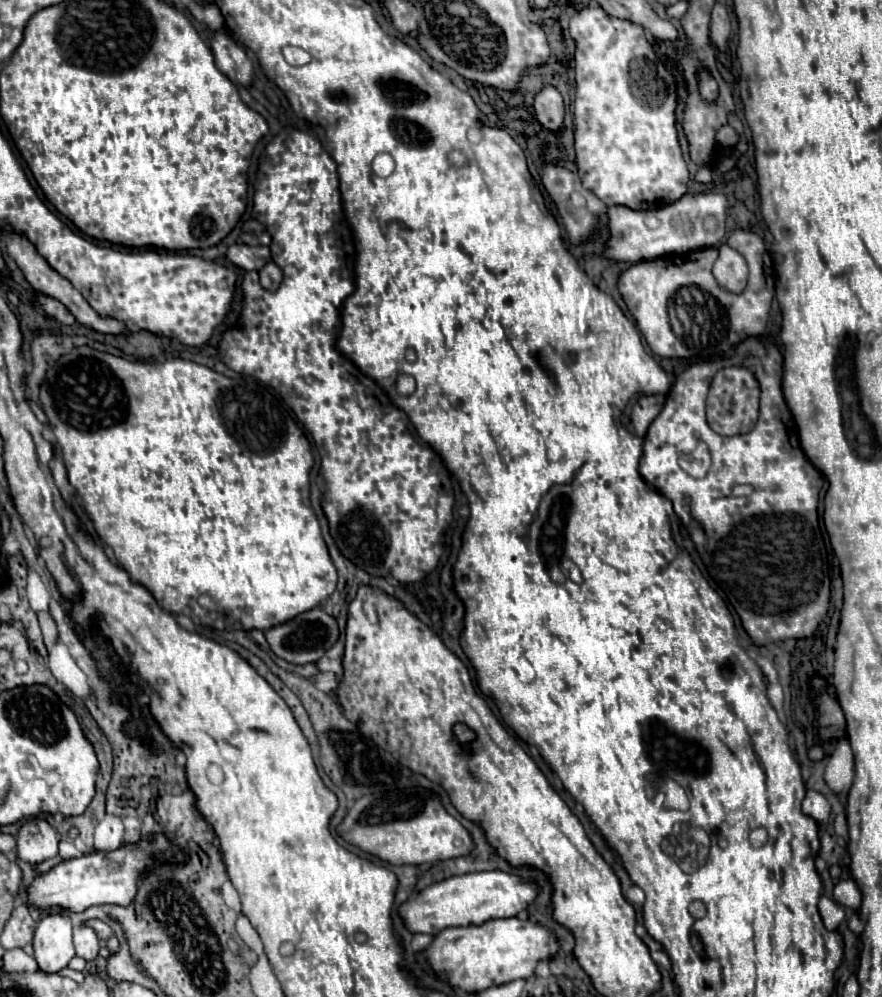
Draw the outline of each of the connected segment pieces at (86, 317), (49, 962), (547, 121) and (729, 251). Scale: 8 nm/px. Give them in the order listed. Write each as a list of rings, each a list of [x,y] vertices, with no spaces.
[[[10,234],[10,236],[2,236],[2,238],[4,238],[4,242],[6,242],[8,254],[14,258],[14,262],[16,262],[18,268],[24,272],[26,280],[30,282],[30,286],[32,286],[36,292],[42,292],[42,294],[46,294],[46,296],[56,298],[58,302],[62,302],[62,304],[74,314],[74,318],[76,318],[82,326],[86,326],[86,328],[90,328],[90,330],[96,330],[96,332],[100,332],[100,334],[112,334],[112,336],[128,334],[126,326],[122,326],[122,322],[118,322],[116,318],[100,316],[100,314],[82,298],[82,294],[78,294],[78,290],[74,290],[74,286],[72,286],[66,278],[62,278],[58,272],[54,272],[54,270],[46,264],[46,260],[44,260],[42,256],[38,256],[38,252],[34,250],[34,246],[32,246],[24,236],[20,236],[20,234]]]
[[[52,914],[40,920],[34,932],[34,958],[42,972],[60,972],[74,958],[70,918]]]
[[[546,84],[534,98],[534,110],[538,122],[548,130],[558,130],[564,120],[564,104],[562,96],[556,88]]]
[[[720,246],[720,256],[714,262],[712,274],[718,282],[718,286],[722,286],[722,290],[740,294],[746,288],[748,266],[746,266],[746,260],[740,252],[736,252],[730,246]]]

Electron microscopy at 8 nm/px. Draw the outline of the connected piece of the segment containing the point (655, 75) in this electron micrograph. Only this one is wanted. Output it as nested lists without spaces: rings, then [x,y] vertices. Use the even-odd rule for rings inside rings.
[[[582,8],[574,14],[570,36],[576,42],[574,146],[582,186],[606,206],[620,204],[632,210],[654,210],[676,202],[686,194],[690,172],[676,132],[678,94],[674,74],[660,58],[646,60],[654,54],[654,48],[644,38],[642,26],[608,16],[602,8]],[[636,90],[640,90],[640,96],[636,96]]]

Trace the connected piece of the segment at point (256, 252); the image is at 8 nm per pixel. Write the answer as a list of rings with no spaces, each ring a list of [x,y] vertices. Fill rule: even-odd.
[[[232,244],[228,248],[228,254],[226,256],[238,268],[244,268],[244,270],[260,270],[266,262],[270,262],[270,248],[268,246]]]

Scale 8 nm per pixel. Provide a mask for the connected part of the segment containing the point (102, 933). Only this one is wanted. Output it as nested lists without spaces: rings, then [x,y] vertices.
[[[94,918],[94,920],[88,920],[88,922],[86,922],[86,926],[90,926],[90,928],[94,928],[100,940],[108,940],[108,938],[112,936],[112,928],[110,928],[110,926],[106,924],[106,922],[102,922],[102,920],[98,920],[98,918]]]

